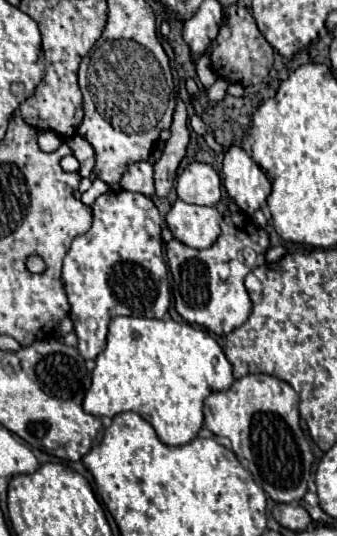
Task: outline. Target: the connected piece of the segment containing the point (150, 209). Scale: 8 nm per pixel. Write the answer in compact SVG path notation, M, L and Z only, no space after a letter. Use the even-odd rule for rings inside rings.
M109 190L91 208L91 230L73 240L63 260L63 282L71 304L69 316L79 338L77 350L85 360L97 358L105 350L107 326L113 318L163 318L171 302L167 264L163 260L161 216L153 200L137 192ZM89 318L97 322L97 332L89 332Z

